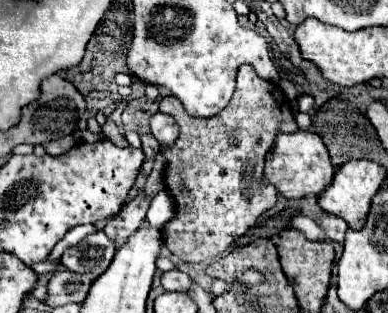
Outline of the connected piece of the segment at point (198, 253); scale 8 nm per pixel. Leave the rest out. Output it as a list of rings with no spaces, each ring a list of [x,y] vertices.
[[[242,65],[242,69],[238,69],[236,91],[226,109],[222,109],[222,113],[208,119],[194,119],[186,115],[186,109],[174,95],[162,97],[160,111],[172,115],[182,131],[182,145],[160,147],[160,153],[166,159],[164,185],[174,199],[174,217],[162,227],[162,241],[172,255],[180,257],[186,263],[210,261],[224,253],[250,227],[254,227],[254,223],[264,211],[276,205],[278,191],[272,185],[264,185],[262,181],[264,157],[270,151],[278,133],[294,133],[298,129],[294,115],[288,99],[282,95],[278,85],[258,77],[254,69],[250,69],[250,65]]]

